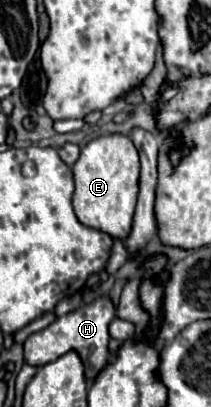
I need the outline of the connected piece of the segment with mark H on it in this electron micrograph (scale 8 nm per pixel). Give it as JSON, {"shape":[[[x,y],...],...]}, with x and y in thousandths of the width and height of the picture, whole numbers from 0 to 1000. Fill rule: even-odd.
{"shape":[[[474,730],[408,754],[379,754],[322,774],[294,774],[246,799],[227,799],[180,818],[152,818],[114,838],[114,887],[152,902],[209,902],[218,892],[246,892],[275,877],[294,877],[303,867],[360,862],[370,877],[398,887],[408,921],[455,921],[474,916],[474,907],[493,907],[493,897],[512,897],[512,872],[521,872],[512,799],[531,784],[540,784],[540,749],[512,730]]]}

